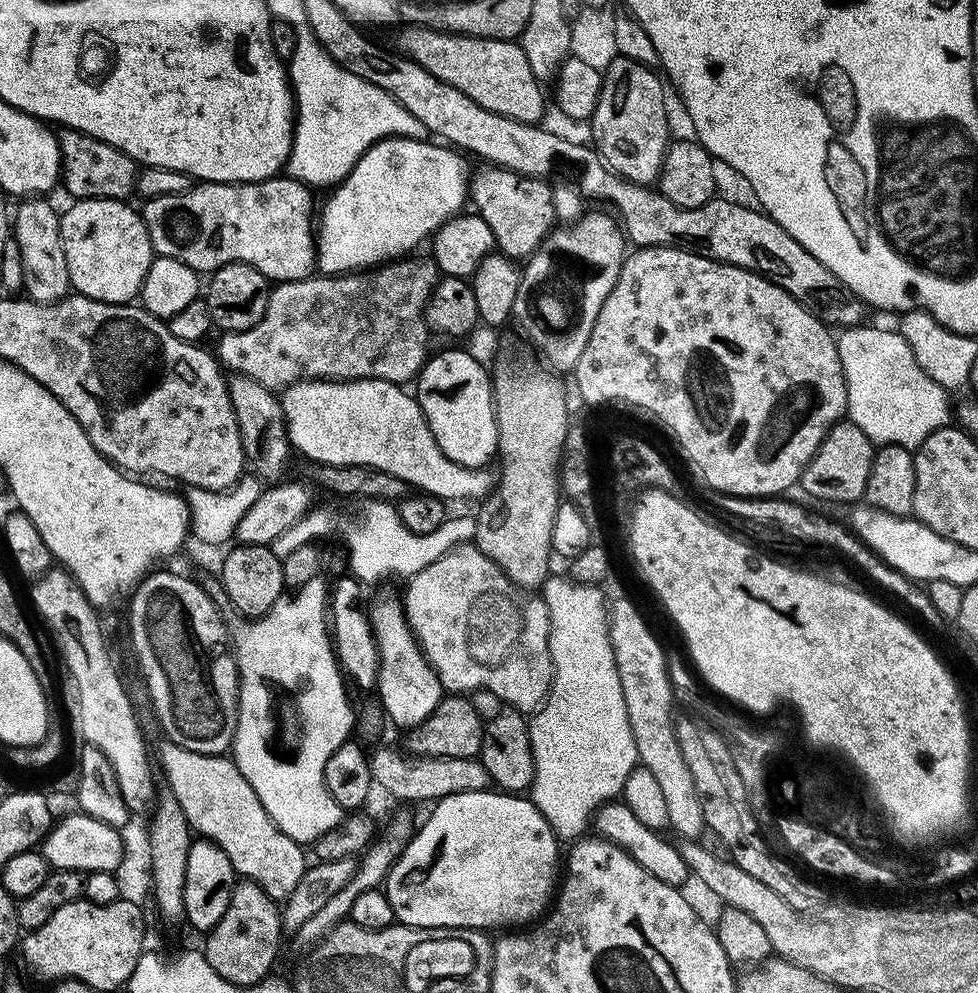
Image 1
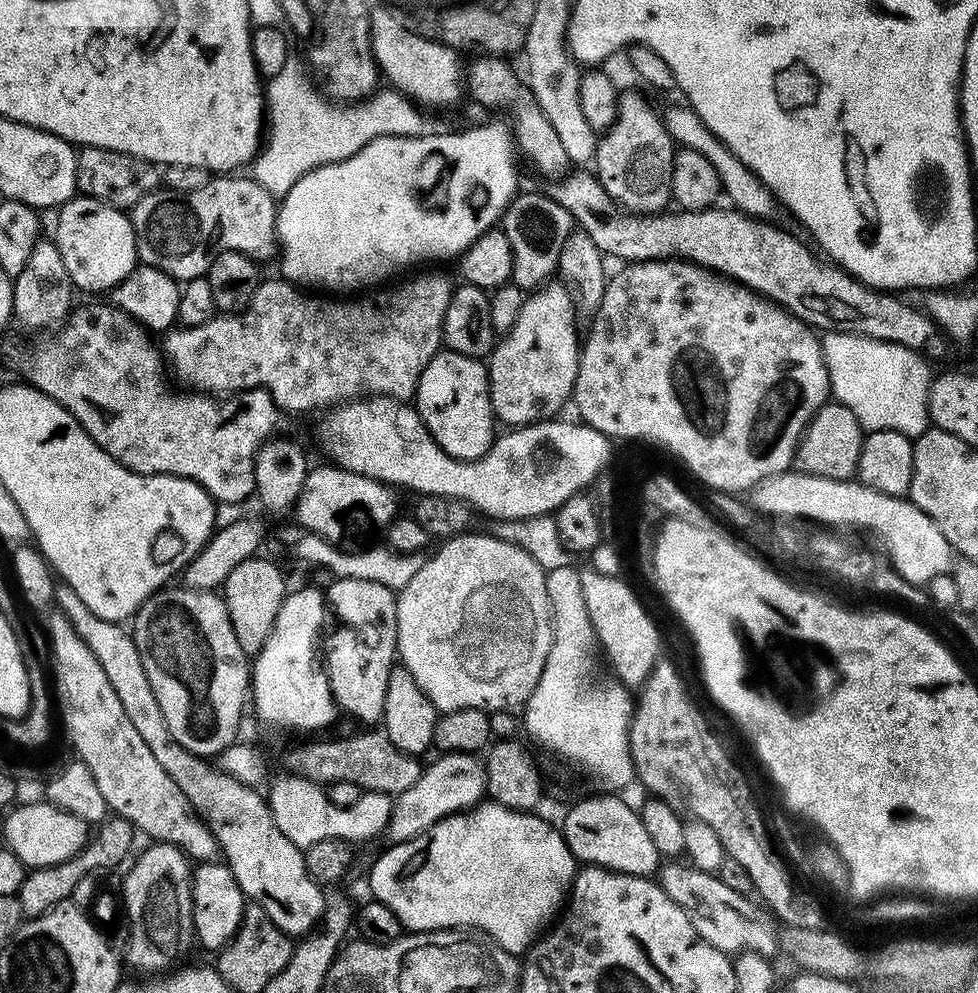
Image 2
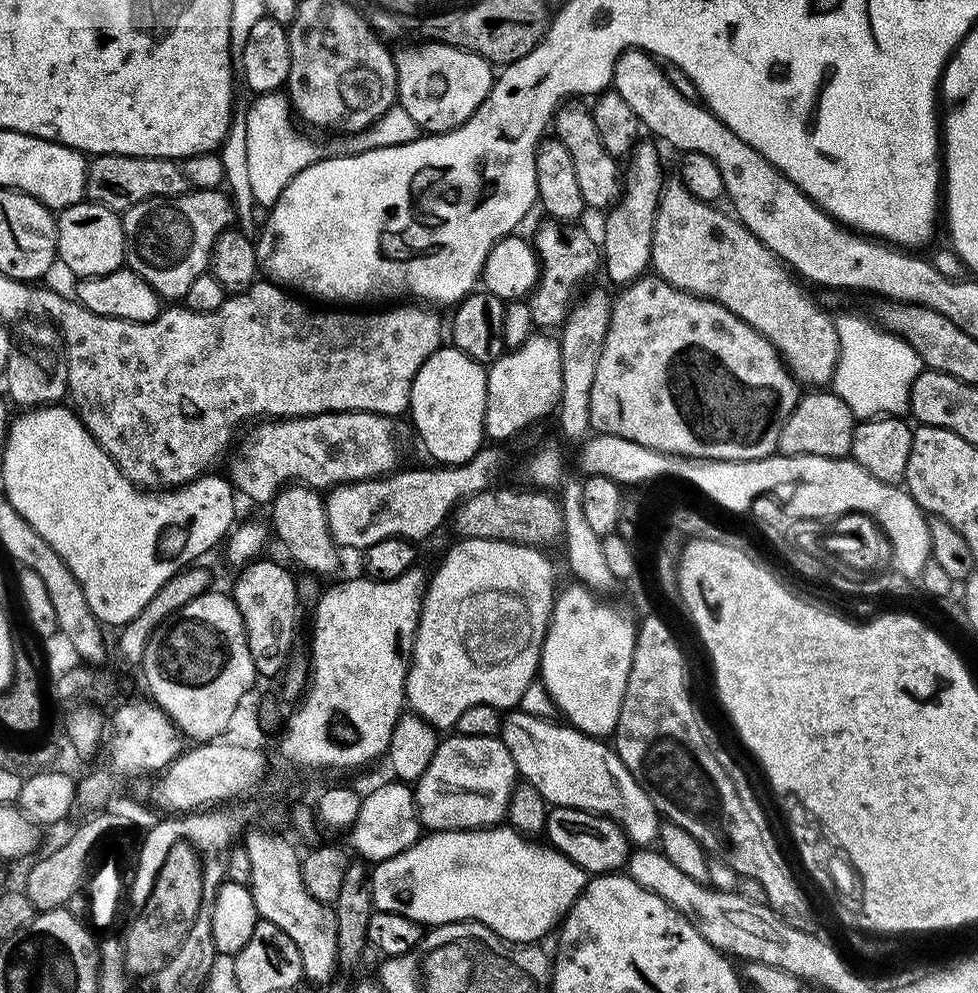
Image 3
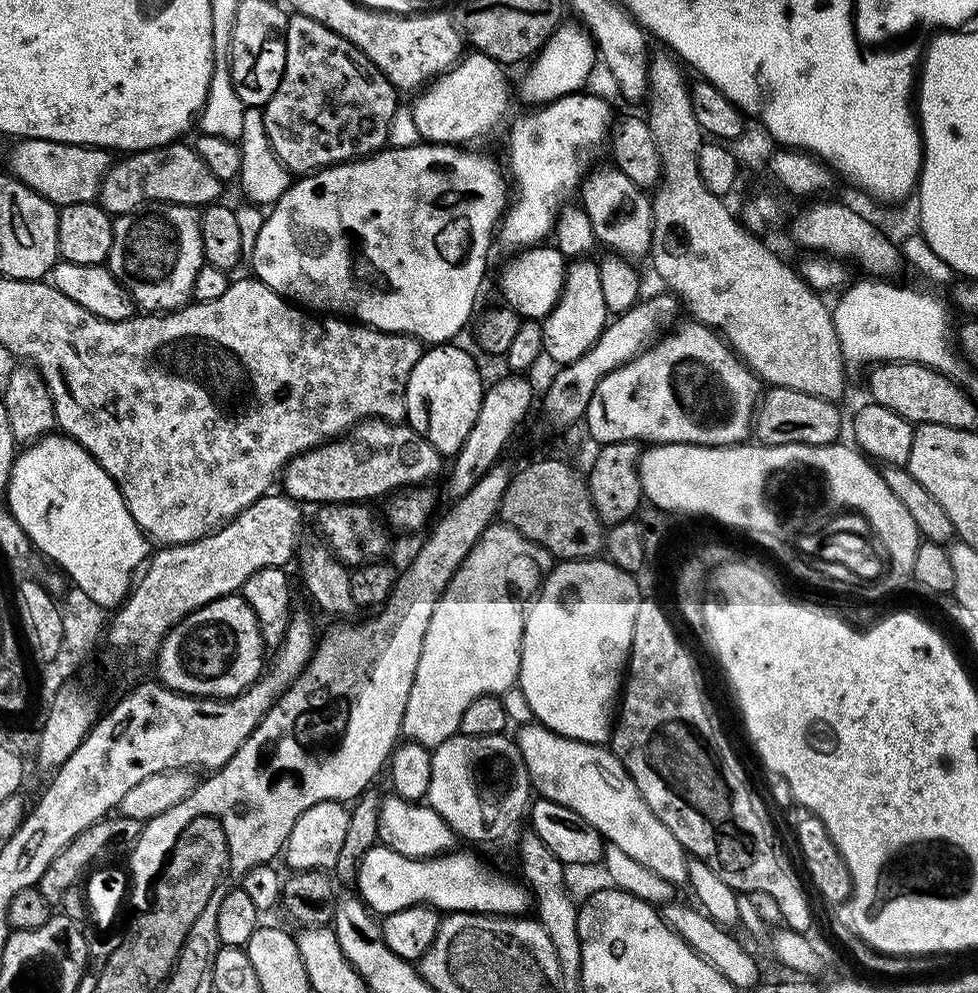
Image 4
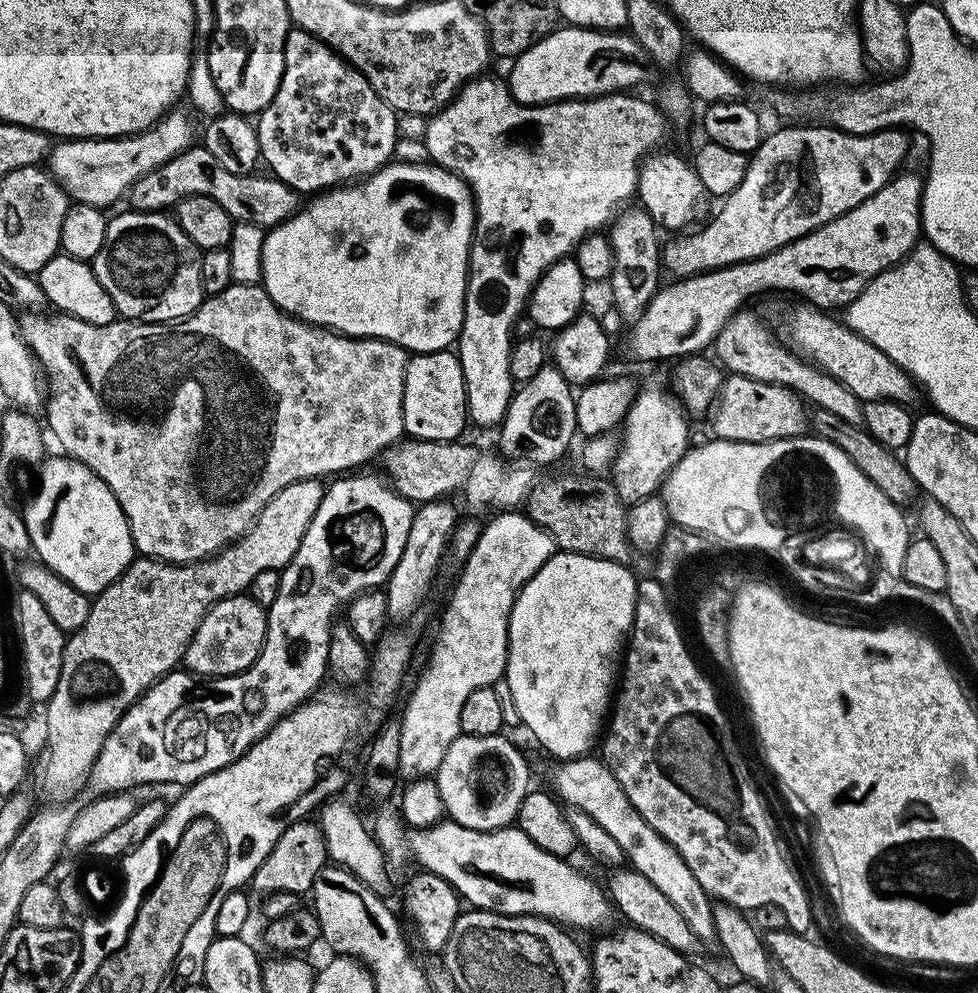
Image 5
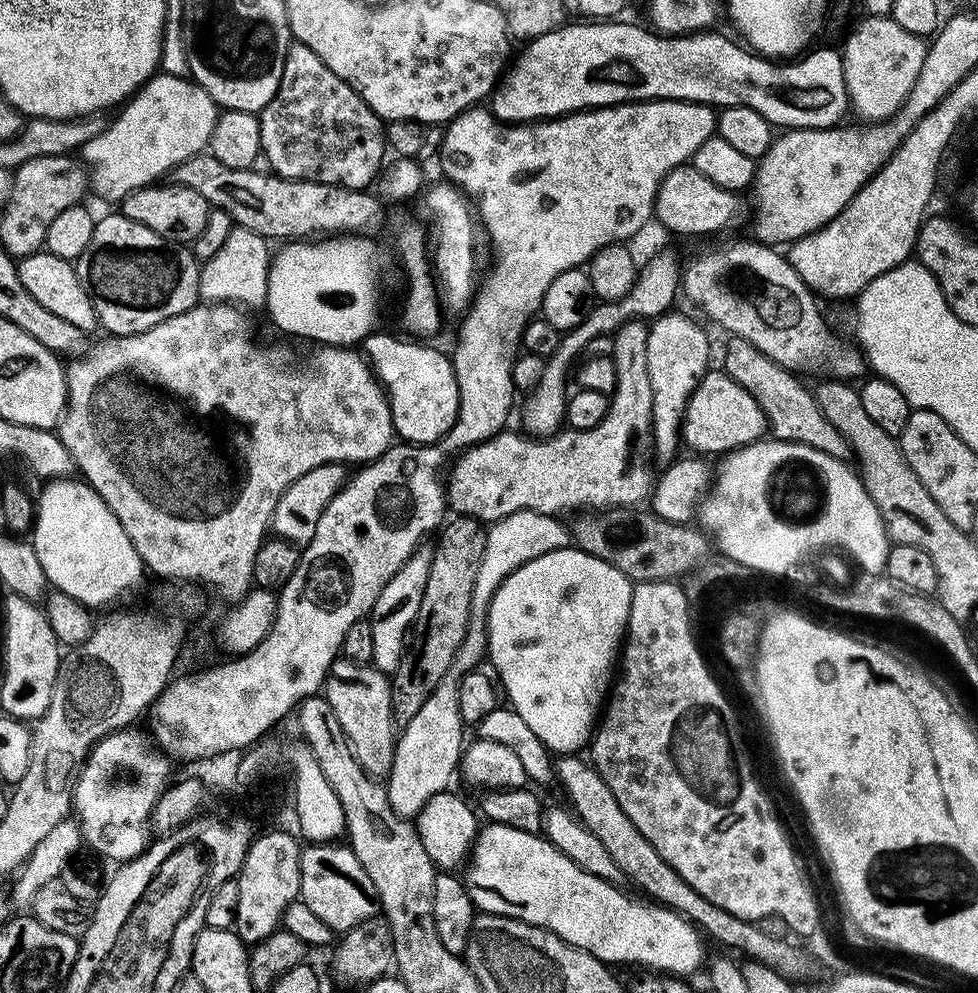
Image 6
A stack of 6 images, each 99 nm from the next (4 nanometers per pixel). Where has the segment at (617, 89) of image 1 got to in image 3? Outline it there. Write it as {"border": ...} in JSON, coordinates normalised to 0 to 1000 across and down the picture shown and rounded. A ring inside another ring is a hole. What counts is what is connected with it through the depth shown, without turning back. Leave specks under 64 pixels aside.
{"border":[[[653,142],[647,149],[641,162],[643,165],[639,166],[636,175],[635,198],[619,217],[616,268],[630,288],[640,288],[653,281],[665,268],[669,220],[681,180],[671,149],[673,147],[668,142],[665,143]]]}

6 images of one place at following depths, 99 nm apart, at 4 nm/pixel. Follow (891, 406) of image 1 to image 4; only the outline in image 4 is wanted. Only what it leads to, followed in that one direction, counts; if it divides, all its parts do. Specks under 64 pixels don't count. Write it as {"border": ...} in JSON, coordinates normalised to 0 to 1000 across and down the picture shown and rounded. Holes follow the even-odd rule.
{"border":[[[904,280],[879,281],[883,282],[875,287],[872,285],[851,310],[859,353],[868,364],[936,363],[938,367],[947,367],[958,373],[968,372],[968,367],[976,365],[979,355],[969,354],[969,342],[965,339],[969,334],[969,314],[961,310],[961,302],[955,295],[944,294],[941,290],[923,290]]]}

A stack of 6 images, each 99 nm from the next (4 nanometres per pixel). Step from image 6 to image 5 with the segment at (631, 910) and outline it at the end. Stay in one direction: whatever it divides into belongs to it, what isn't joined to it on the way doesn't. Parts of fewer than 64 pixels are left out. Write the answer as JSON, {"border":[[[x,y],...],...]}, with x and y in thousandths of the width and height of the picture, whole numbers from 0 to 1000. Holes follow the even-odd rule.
{"border":[[[455,824],[439,834],[420,835],[415,842],[416,850],[433,877],[451,882],[470,901],[471,907],[484,915],[492,918],[512,918],[518,922],[553,922],[554,925],[562,926],[581,937],[613,935],[622,926],[624,906],[619,895],[615,891],[612,894],[603,883],[596,882],[591,875],[584,874],[578,863],[562,860],[554,856],[554,852],[542,848],[542,844],[538,844],[531,832],[490,838]]]}

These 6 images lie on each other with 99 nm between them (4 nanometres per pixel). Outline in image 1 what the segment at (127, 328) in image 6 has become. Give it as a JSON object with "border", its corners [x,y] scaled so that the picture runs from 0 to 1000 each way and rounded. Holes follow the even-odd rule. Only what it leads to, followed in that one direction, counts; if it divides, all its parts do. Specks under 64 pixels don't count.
{"border":[[[283,175],[263,185],[201,184],[193,193],[181,197],[156,197],[146,202],[147,227],[153,236],[160,258],[182,260],[198,273],[216,276],[232,266],[255,266],[276,284],[311,282],[323,270],[323,238],[321,237],[320,190],[309,182]]]}

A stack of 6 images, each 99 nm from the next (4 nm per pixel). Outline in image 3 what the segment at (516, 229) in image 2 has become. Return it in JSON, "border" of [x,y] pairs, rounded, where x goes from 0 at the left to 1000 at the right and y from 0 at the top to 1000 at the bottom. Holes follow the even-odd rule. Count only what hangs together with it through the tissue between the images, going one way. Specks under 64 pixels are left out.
{"border":[[[560,220],[557,226],[548,234],[546,249],[548,257],[552,263],[552,280],[548,284],[547,290],[542,295],[539,303],[544,313],[544,325],[552,332],[569,332],[574,329],[585,313],[589,286],[593,286],[609,268],[615,265],[616,254],[605,243],[605,238],[593,228],[581,228],[576,234],[574,227],[570,223]]]}

